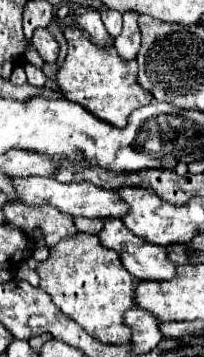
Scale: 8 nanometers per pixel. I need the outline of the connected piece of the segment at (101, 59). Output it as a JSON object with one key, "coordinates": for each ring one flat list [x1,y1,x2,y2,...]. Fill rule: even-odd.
{"coordinates":[[78,27,64,29,64,37,68,41,68,55,58,71,58,87,66,99,80,103,92,115,114,127,124,127,128,115,134,109,144,107,152,101,150,91,142,89,142,85,138,85,136,81,138,71,136,61,122,59,112,45,110,47,94,45,86,37,86,33,82,33,82,29]]}

